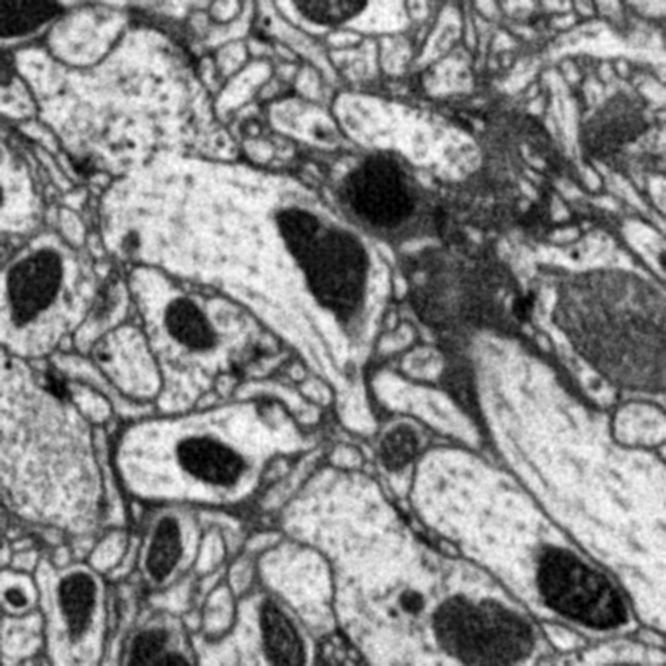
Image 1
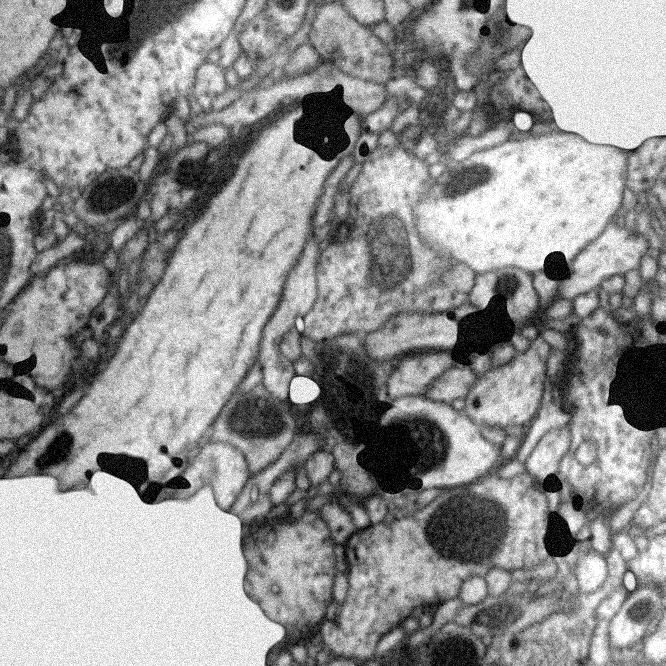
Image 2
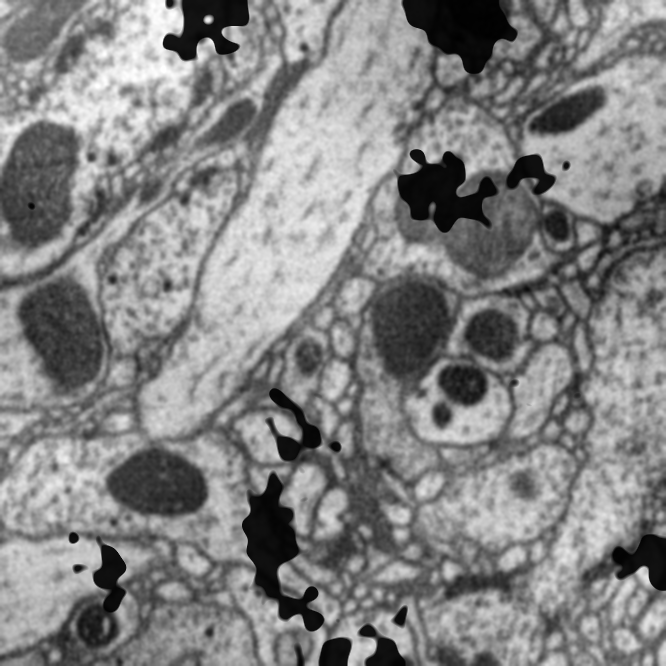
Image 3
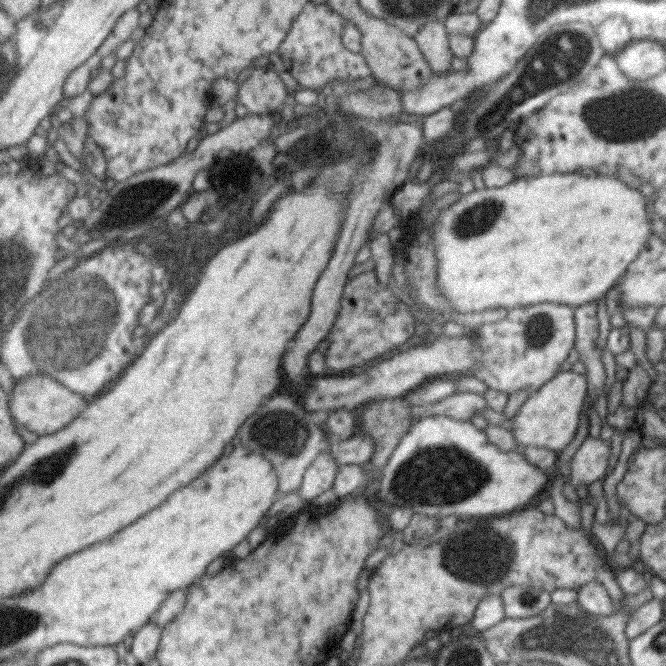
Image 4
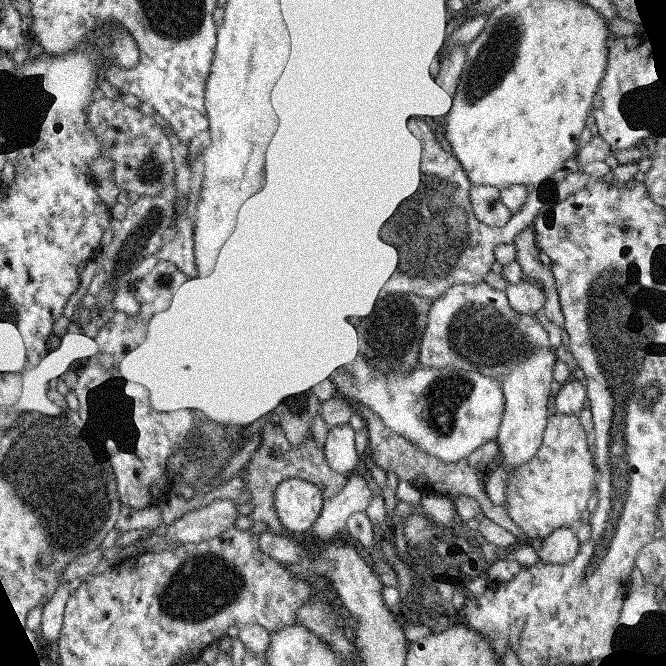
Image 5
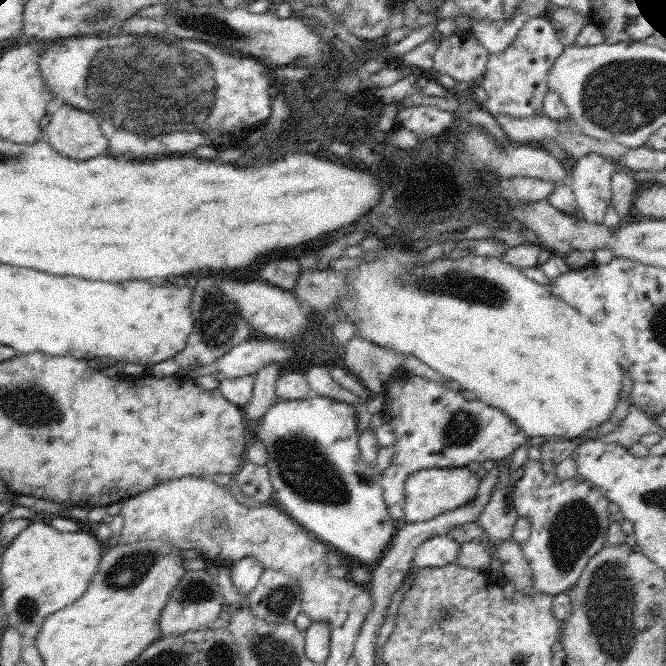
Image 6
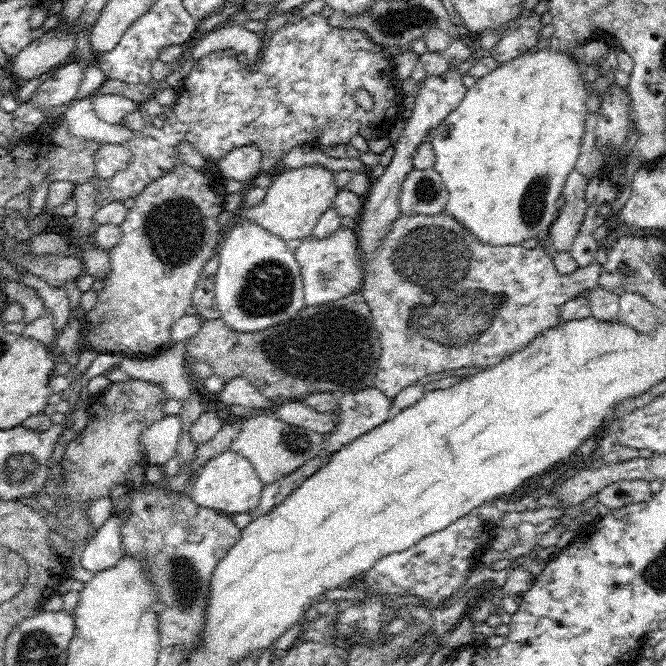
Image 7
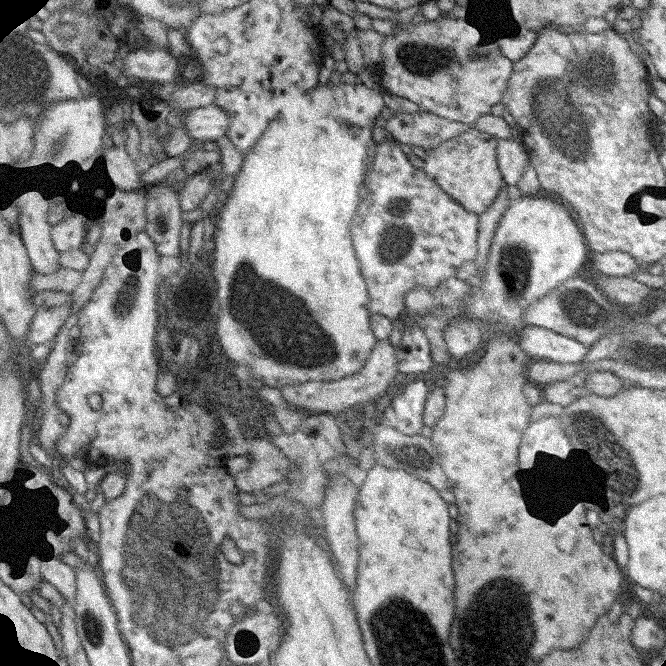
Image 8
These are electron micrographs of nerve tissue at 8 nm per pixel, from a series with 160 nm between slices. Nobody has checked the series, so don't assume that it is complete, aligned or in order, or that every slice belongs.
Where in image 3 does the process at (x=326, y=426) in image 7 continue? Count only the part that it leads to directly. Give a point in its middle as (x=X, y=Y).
(x=337, y=376)

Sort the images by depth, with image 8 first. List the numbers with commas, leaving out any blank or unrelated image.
8, 1, 6, 4, 2, 7, 3, 5

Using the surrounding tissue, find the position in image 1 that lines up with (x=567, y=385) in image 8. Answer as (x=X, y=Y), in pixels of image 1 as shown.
(x=248, y=558)

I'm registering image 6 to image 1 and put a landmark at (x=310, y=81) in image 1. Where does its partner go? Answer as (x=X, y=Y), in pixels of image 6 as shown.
(x=550, y=171)

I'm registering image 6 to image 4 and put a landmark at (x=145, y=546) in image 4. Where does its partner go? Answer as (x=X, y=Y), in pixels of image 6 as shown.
(x=47, y=295)

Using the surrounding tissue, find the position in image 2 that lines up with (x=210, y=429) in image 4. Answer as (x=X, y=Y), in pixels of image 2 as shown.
(x=180, y=424)

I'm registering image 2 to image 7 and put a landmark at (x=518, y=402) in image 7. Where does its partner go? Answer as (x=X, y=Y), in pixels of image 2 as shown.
(x=297, y=187)

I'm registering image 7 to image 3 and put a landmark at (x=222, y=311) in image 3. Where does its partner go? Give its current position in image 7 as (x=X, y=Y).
(x=360, y=523)

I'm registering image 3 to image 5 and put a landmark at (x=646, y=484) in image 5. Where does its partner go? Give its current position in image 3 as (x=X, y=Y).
(x=610, y=535)

